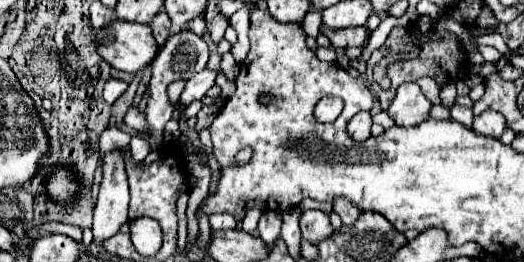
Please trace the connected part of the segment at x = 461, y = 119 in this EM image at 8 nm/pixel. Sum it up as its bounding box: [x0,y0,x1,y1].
[451,106,473,128]

